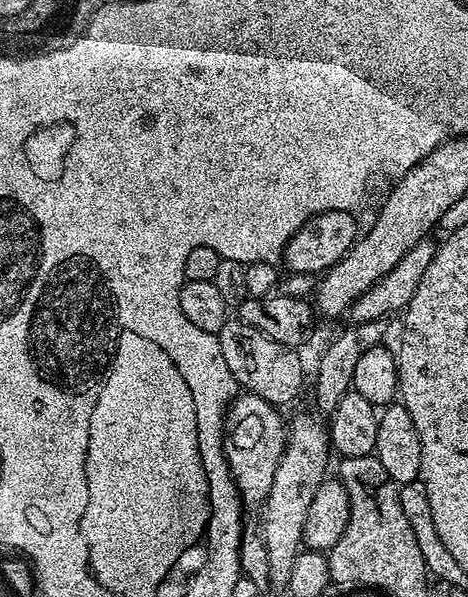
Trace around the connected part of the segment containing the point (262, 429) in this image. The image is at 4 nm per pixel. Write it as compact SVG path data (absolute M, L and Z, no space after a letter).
M243 392L230 402L224 418L224 452L236 492L243 502L261 506L270 494L280 459L286 450L288 421L281 417L279 406L254 393Z

